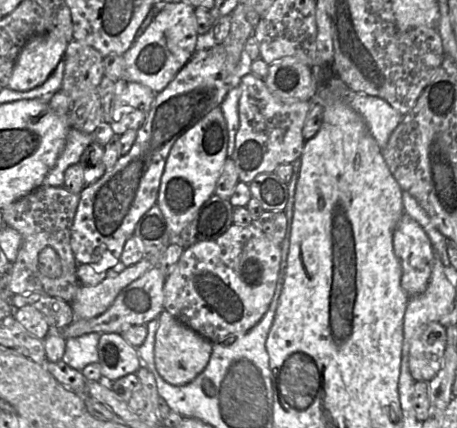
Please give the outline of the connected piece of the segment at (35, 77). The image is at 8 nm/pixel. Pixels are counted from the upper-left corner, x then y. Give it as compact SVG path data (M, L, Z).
M62 33L29 39L19 53L7 88L29 91L42 85L63 59L68 43Z

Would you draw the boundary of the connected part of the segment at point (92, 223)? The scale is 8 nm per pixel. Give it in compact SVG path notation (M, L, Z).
M214 44L208 49L196 50L171 82L156 93L150 111L137 130L135 142L129 152L120 156L112 168L106 169L98 181L85 185L79 194L80 199L71 233L71 248L78 264L88 264L93 268L110 268L118 264L125 243L134 235L137 223L157 203L161 177L173 144L211 110L219 107L229 90L239 85L239 82L240 79L226 71L226 52L223 44Z

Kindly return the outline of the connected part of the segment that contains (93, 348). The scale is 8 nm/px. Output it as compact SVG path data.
M94 332L81 337L67 339L63 361L81 373L86 366L98 363L100 336L101 334Z

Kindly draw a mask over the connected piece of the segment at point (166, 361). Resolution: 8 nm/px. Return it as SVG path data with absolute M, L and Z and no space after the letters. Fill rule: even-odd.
M165 309L160 313L155 336L154 362L159 375L169 384L180 386L194 380L207 366L212 343L178 321Z

